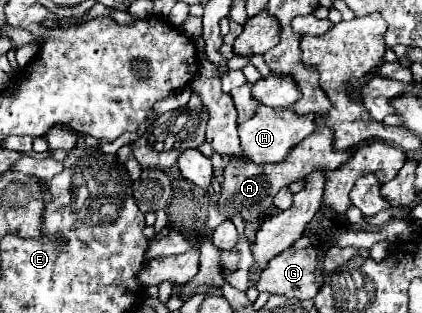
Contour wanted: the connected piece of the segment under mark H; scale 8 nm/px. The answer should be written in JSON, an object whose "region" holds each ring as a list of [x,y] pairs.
{"region":[[[259,106],[255,118],[247,120],[245,124],[239,126],[239,136],[241,136],[241,146],[245,154],[251,158],[255,164],[279,164],[287,158],[289,150],[295,148],[301,140],[305,140],[309,134],[315,132],[315,114],[309,116],[297,116],[293,110],[275,110],[267,106]]]}

